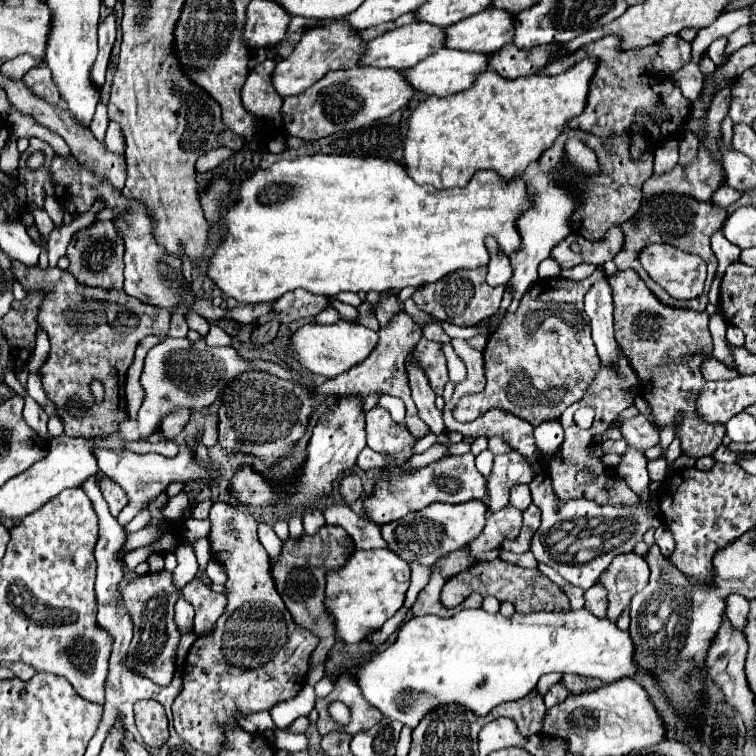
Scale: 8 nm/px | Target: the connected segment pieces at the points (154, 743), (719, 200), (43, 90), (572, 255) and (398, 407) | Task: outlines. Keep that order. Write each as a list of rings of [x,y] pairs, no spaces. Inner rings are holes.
[[[138,701],[134,705],[136,727],[148,747],[161,747],[169,738],[164,707],[156,701]]]
[[[726,185],[726,187],[720,187],[720,189],[714,193],[714,197],[712,197],[712,203],[716,203],[716,205],[722,205],[722,207],[728,207],[728,205],[736,203],[736,201],[738,201],[742,195],[744,195],[742,191],[738,191],[738,189],[734,189],[734,187]]]
[[[46,65],[36,67],[36,69],[30,69],[30,71],[24,75],[24,83],[26,83],[36,95],[40,95],[44,101],[48,101],[48,103],[52,103],[52,105],[58,105],[60,93],[58,93],[56,83],[52,81],[52,73],[48,73],[48,67],[46,67]]]
[[[618,225],[608,229],[600,241],[586,241],[584,237],[572,233],[552,251],[552,257],[562,265],[562,269],[574,267],[578,263],[592,263],[596,267],[614,259],[624,245],[624,233]]]
[[[382,395],[378,400],[377,406],[390,412],[392,419],[397,423],[404,421],[406,408],[401,399],[390,395]]]

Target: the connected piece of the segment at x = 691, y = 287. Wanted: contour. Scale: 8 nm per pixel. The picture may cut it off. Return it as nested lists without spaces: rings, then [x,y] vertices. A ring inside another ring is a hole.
[[[648,245],[640,251],[642,269],[672,297],[694,299],[702,295],[706,263],[672,245]]]

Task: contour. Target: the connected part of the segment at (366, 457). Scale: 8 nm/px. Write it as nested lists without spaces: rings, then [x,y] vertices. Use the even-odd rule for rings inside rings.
[[[366,447],[366,451],[360,453],[356,465],[364,471],[366,469],[380,469],[380,467],[384,467],[384,457],[380,453],[374,453],[370,447]]]

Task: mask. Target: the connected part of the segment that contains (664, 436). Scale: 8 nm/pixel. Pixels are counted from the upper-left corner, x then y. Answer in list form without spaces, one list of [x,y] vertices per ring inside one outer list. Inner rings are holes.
[[[676,416],[675,420],[660,430],[660,446],[663,451],[666,451],[670,443],[675,438],[674,426],[681,422],[681,416]]]

